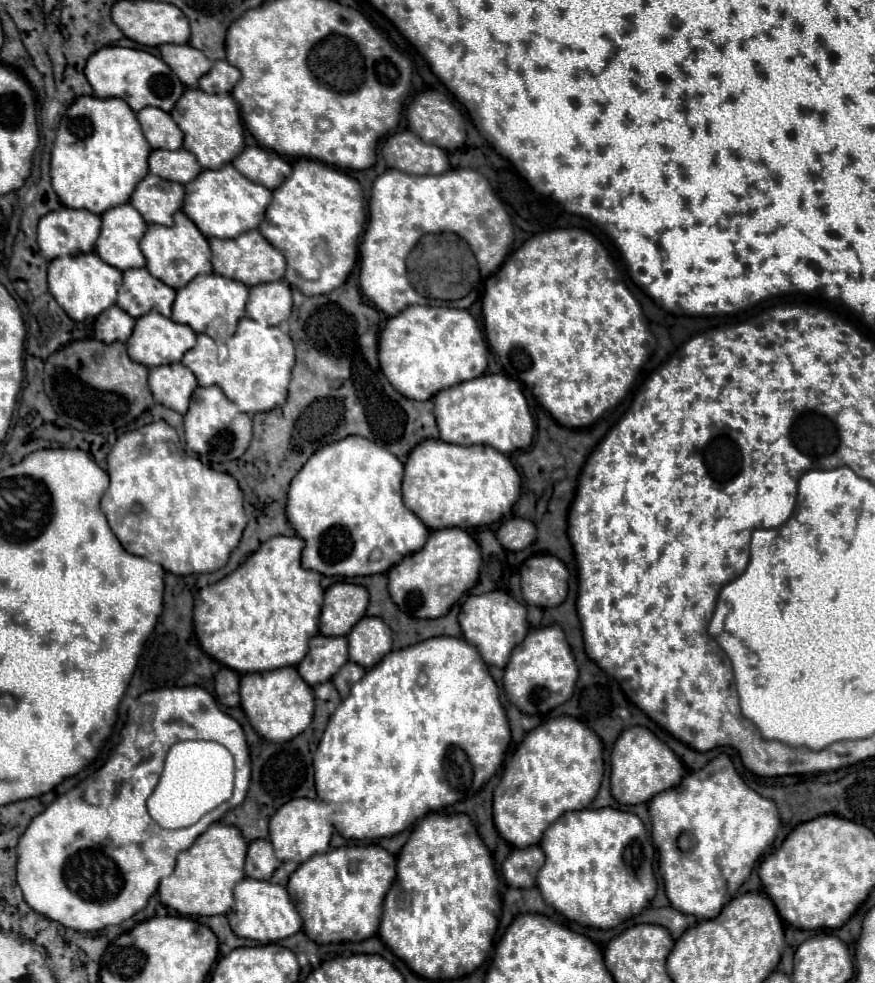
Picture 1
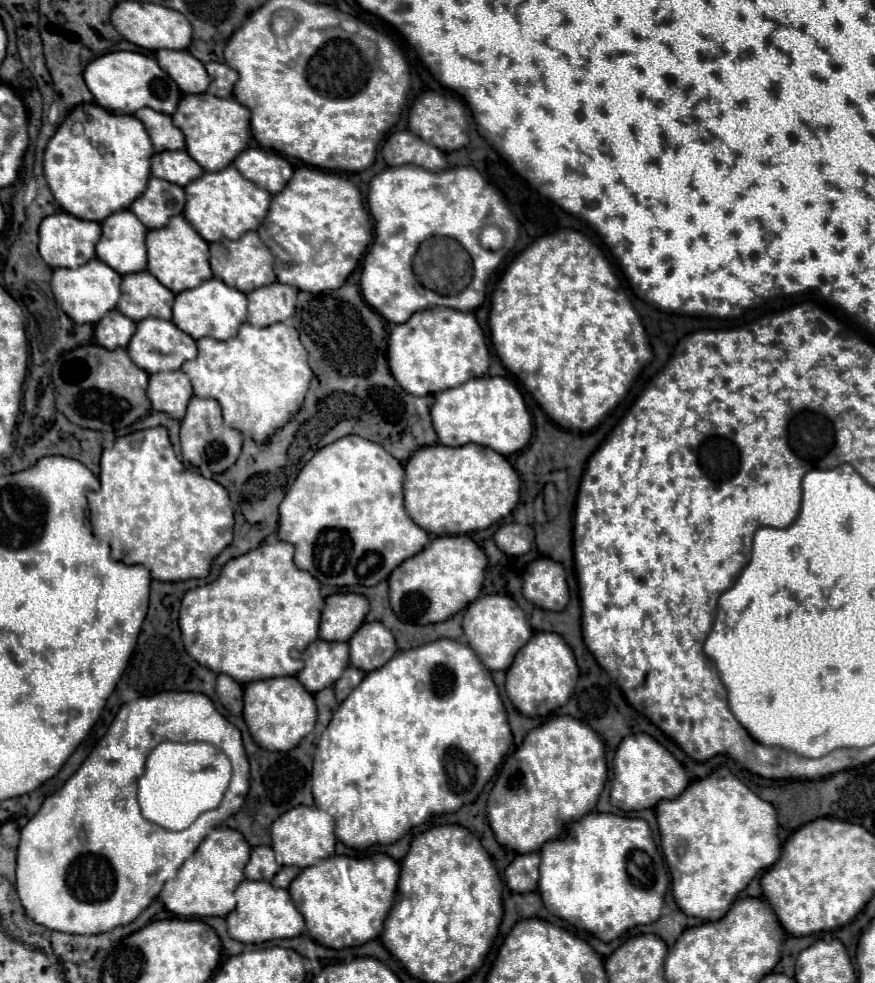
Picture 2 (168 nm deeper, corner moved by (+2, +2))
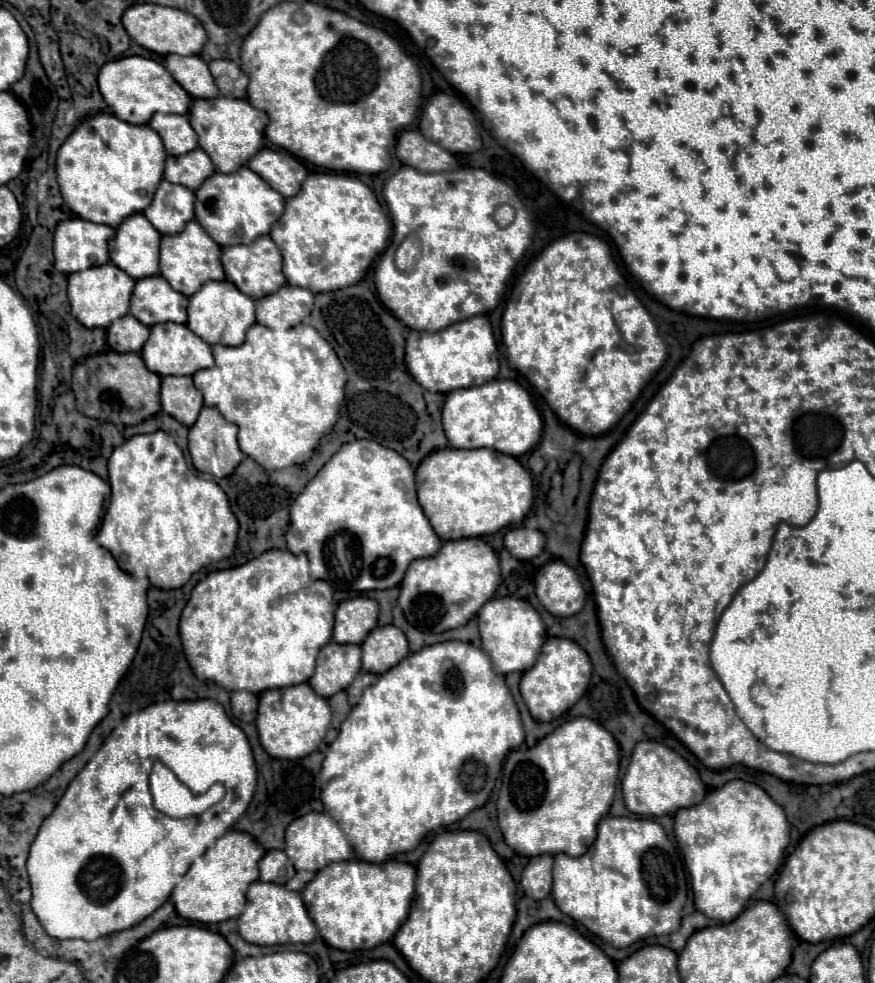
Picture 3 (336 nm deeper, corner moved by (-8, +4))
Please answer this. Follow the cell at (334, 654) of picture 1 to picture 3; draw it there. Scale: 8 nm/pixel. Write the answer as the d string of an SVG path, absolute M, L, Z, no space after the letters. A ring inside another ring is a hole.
M326 643L320 649L316 671L310 677L310 687L320 697L332 697L334 693L346 689L360 671L360 645L340 645Z

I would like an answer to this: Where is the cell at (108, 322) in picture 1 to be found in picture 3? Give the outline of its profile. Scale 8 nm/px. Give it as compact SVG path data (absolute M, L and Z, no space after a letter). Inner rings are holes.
M124 315L106 329L108 347L118 353L126 353L126 351L140 353L148 335L150 329L144 323L140 323L134 315Z

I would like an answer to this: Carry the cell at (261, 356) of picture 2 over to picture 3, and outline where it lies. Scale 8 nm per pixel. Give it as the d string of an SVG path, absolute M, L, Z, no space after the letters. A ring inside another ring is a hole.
M260 323L252 325L250 331L248 331L248 337L242 345L238 347L226 347L226 345L212 345L212 353L214 353L214 367L210 369L200 369L194 373L194 383L198 385L198 389L202 389L204 393L204 403L210 405L210 407L218 407L218 411L226 417L226 421L230 423L236 423L238 425L238 443L240 443L240 449L250 455L254 461L258 461L258 465L262 465L264 469L284 469L288 465L300 465L302 461L306 461L306 457L310 457L310 453L314 453L318 441L322 435L326 435L330 431L330 425L334 425L334 421L338 421L338 405L342 401L342 389L344 389L344 381L346 381L346 375L342 373L342 365L334 353L334 349L330 349L330 345L320 337L320 333L306 325L306 323L300 323L296 327L290 327L290 329L270 329L270 327L264 327Z

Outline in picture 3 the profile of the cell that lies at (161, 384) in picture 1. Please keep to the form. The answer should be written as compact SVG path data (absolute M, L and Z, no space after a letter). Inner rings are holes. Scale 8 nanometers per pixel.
M188 375L162 377L160 399L162 399L162 411L188 427L194 425L204 405L202 393L196 389L192 377Z

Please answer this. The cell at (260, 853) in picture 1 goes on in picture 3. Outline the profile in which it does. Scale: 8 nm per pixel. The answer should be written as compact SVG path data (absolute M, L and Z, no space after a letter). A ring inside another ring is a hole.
M278 849L266 851L266 855L260 859L258 867L260 867L262 881L274 881L278 885L284 885L288 881L288 875L292 873L292 867L288 865L286 853L278 851Z

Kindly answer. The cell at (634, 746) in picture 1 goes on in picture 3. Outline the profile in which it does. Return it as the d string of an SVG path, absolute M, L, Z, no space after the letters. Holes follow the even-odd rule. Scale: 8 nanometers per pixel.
M640 741L630 757L630 765L622 777L622 795L624 795L624 803L626 807L636 813L636 815L648 815L648 817L660 817L660 815L674 815L678 809L682 807L690 807L696 805L698 801L702 801L702 797L706 795L706 785L700 781L698 771L678 753L674 753L672 749L668 749L662 743L656 741Z

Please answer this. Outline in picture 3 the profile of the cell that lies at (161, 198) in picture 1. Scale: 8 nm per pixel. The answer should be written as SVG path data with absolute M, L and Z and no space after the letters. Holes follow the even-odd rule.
M160 181L158 191L144 215L162 235L180 233L186 221L194 219L194 191L184 185Z

